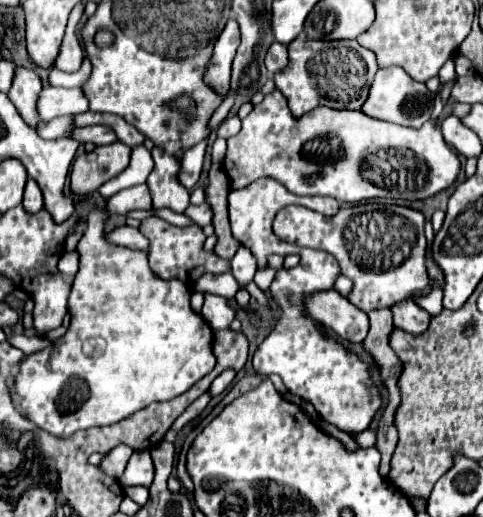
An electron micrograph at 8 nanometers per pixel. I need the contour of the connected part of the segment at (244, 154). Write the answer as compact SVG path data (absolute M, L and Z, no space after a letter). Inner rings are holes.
M274 89L264 97L262 103L254 105L248 117L242 119L240 133L228 139L224 169L230 179L232 191L248 185L250 179L254 181L260 177L272 177L296 195L330 195L338 201L348 203L356 203L370 197L394 197L416 201L452 187L460 173L460 161L456 153L444 143L440 129L432 121L424 123L420 129L410 129L372 119L362 111L336 111L330 107L316 107L298 119L290 113L284 95L278 89ZM314 139L340 139L340 147L334 153L330 153L330 157L324 163L318 163L304 153L304 145Z

